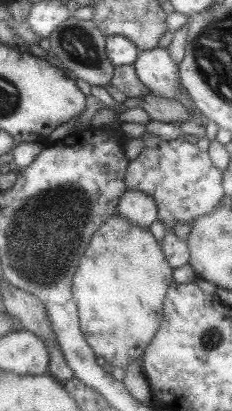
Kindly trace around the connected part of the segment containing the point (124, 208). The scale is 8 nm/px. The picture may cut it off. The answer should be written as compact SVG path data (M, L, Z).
M127 190L117 206L117 213L139 227L149 229L158 216L158 207L154 197L142 191Z

